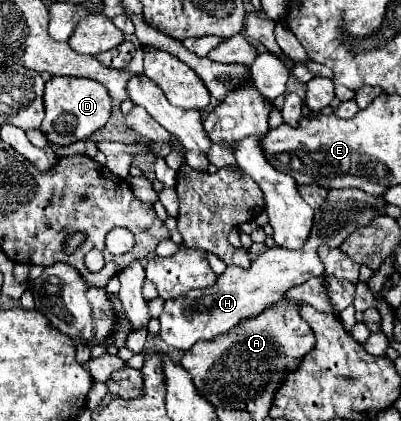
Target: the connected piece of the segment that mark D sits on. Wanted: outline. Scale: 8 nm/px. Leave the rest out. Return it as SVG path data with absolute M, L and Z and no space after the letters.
M53 76L45 84L45 120L41 124L41 132L55 146L71 146L79 140L87 140L93 132L101 130L111 116L111 98L107 90L95 82L85 78L59 78Z

